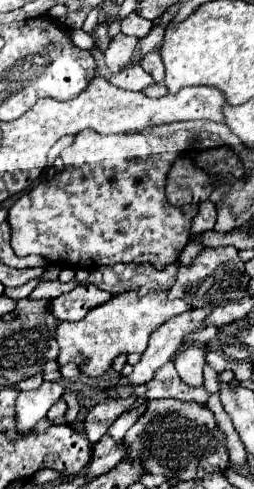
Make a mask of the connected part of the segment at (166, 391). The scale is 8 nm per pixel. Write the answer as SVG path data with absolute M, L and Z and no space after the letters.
M173 362L161 366L157 370L157 374L153 376L153 380L149 380L147 384L139 386L139 388L119 388L113 390L109 388L109 398L127 398L131 394L135 396L145 396L149 400L153 398L179 398L179 400L195 400L199 404L207 404L211 394L205 388L189 388L179 376L177 370L173 368Z

